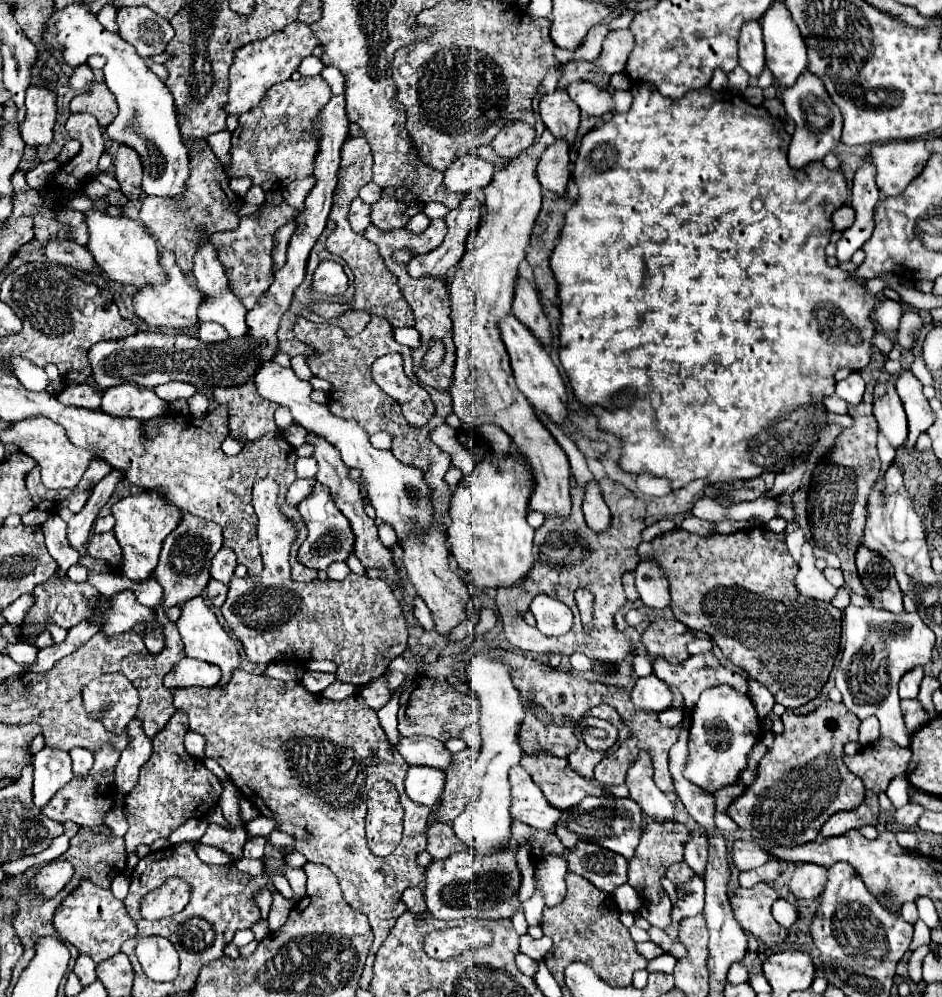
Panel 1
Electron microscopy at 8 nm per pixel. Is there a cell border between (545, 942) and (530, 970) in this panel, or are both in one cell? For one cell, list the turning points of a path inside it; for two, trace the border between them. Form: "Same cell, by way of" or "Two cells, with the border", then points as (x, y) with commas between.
Two cells, with the border (519, 952), (539, 962)

